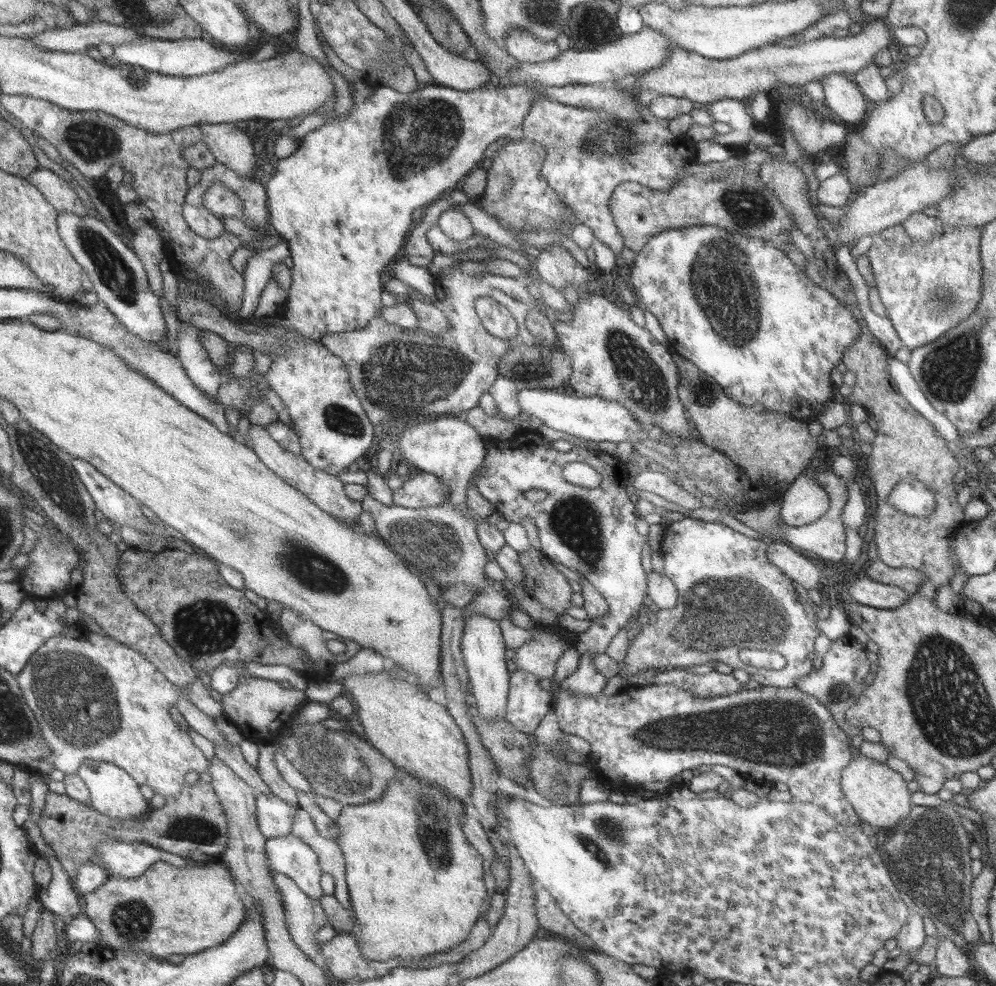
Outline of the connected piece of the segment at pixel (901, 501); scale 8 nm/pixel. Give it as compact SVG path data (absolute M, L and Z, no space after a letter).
M908 478L898 484L889 496L889 503L896 509L917 517L930 515L936 507L932 490L918 478Z

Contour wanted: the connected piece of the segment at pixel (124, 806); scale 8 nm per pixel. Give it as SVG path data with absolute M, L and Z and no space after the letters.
M89 759L77 769L76 774L86 783L91 808L102 815L116 820L127 820L128 818L138 820L145 818L145 815L148 814L148 802L138 790L135 779L122 767L114 763Z

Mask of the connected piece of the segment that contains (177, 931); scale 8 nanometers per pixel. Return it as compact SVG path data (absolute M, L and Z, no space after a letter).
M211 858L211 863L209 861L207 864L196 864L196 866L184 866L184 867L174 867L168 865L166 862L158 862L148 872L142 874L138 878L122 878L122 876L109 877L98 890L88 892L88 894L81 894L82 902L82 912L85 916L88 916L96 928L98 928L100 934L100 940L96 943L103 942L104 946L110 946L112 950L117 952L118 950L138 950L138 952L150 952L154 954L154 958L160 958L161 960L167 960L170 954L185 954L193 955L203 950L214 948L215 946L221 945L222 943L229 940L239 929L241 925L249 917L249 910L244 905L242 898L238 893L236 893L236 884L234 883L235 878L233 877L232 871L226 866L226 864L217 858Z

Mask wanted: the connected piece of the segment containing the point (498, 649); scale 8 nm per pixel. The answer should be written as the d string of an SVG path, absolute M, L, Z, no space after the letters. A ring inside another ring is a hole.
M468 613L463 621L464 632L460 639L460 646L462 646L464 666L470 678L474 704L484 718L488 717L490 721L494 721L494 717L504 716L509 706L508 680L512 680L508 678L508 668L506 668L506 658L504 658L506 646L500 632L500 624L497 619L480 613Z

